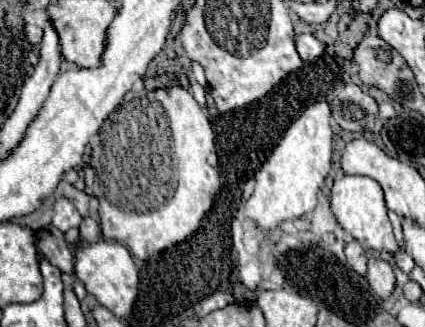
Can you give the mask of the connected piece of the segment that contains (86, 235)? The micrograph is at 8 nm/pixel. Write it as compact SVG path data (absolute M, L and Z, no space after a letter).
M83 218L79 224L79 232L81 232L81 240L85 242L97 242L101 232L99 232L99 224L91 218Z

